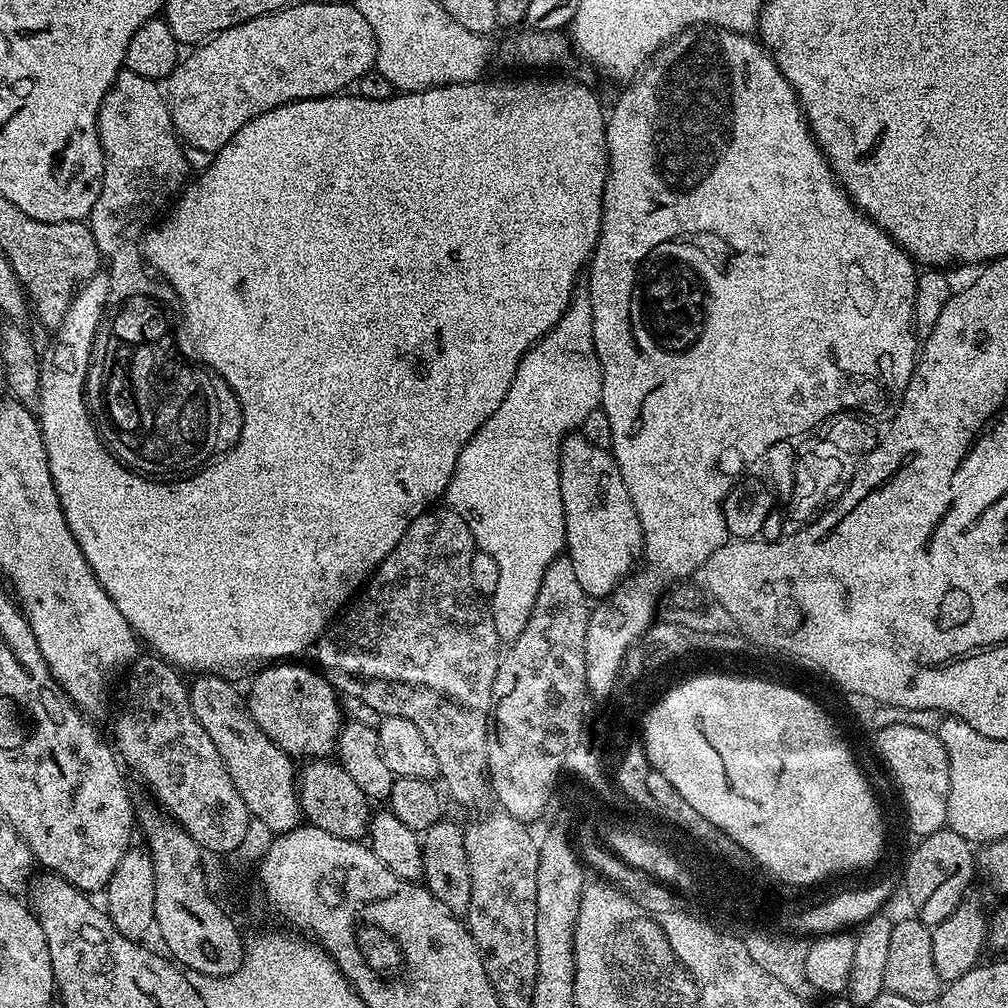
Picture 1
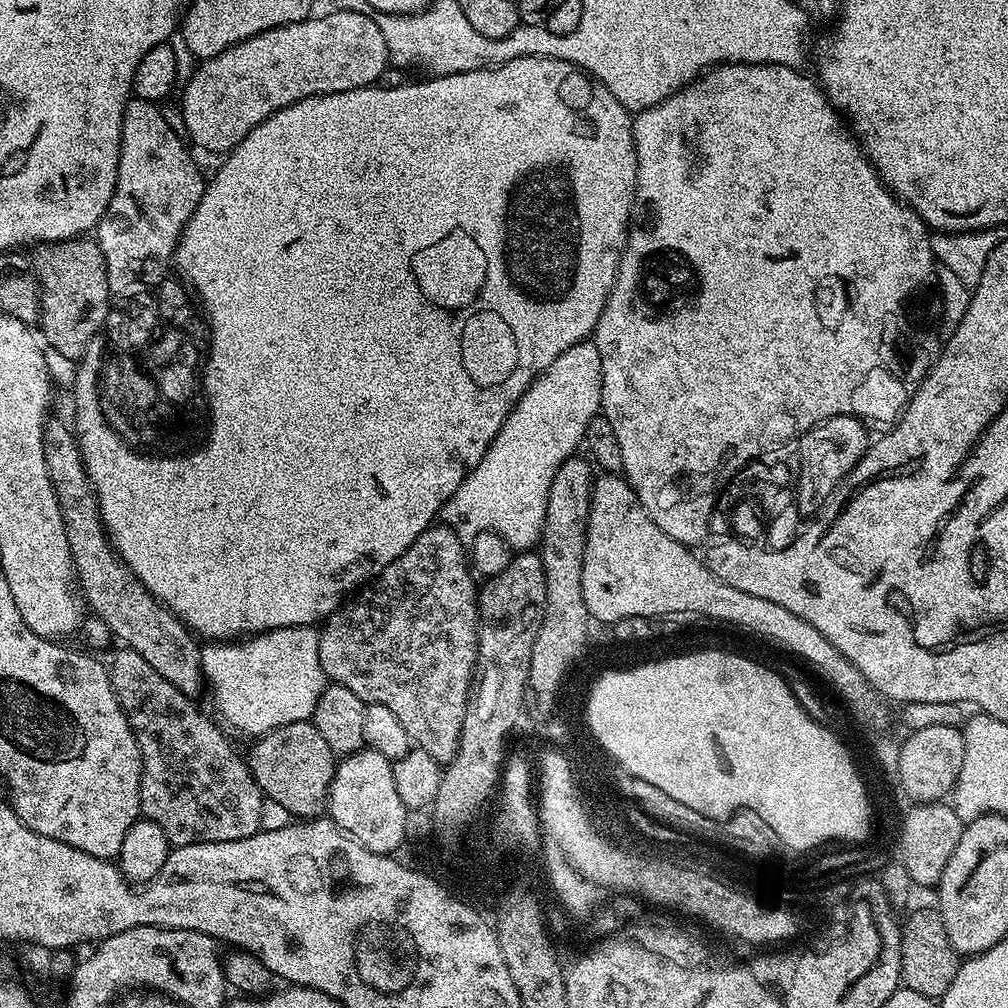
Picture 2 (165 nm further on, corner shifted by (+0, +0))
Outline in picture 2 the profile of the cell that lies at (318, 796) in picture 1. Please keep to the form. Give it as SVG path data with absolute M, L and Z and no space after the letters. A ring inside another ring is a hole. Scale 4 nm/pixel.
M311 720L290 722L286 726L278 726L267 732L266 735L253 739L251 744L252 749L246 752L248 768L252 771L254 782L267 799L286 806L286 810L289 811L292 818L316 818L325 811L330 782L336 773L338 757L330 750L326 738L322 738L322 734L318 734L318 730L313 726Z

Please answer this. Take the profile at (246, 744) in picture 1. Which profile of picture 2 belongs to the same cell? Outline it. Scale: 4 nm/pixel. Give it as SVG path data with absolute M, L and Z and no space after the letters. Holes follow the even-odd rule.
M56 418L49 419L44 425L44 453L46 470L66 522L66 538L70 542L72 561L87 607L96 611L93 612L95 619L101 620L109 633L121 640L121 645L142 654L142 658L146 658L146 662L150 662L166 682L174 682L174 686L187 696L199 697L200 688L202 692L206 684L200 661L201 645L192 629L154 598L150 590L146 590L144 583L128 569L108 541L104 520L100 517L100 504L96 500L96 491L92 489L92 480L84 469L75 431Z

